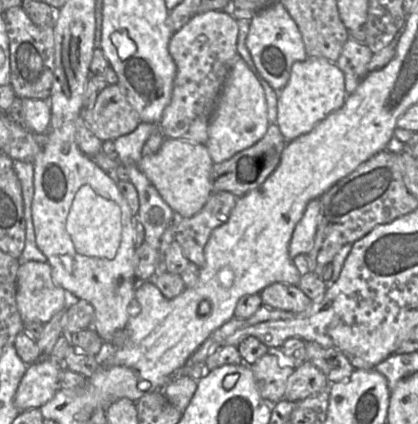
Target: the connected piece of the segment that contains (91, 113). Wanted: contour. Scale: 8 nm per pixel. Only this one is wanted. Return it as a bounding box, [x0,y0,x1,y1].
[82,84,141,142]

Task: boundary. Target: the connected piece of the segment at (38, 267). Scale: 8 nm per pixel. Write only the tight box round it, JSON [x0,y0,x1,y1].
[16,261,70,323]

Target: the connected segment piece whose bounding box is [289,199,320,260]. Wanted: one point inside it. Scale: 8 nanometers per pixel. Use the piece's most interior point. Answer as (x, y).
(303, 237)

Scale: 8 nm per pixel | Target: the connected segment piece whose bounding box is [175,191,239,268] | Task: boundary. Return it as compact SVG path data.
M213 192L196 215L179 217L175 239L186 258L199 268L205 265L204 248L212 231L228 221L238 198L230 192Z

